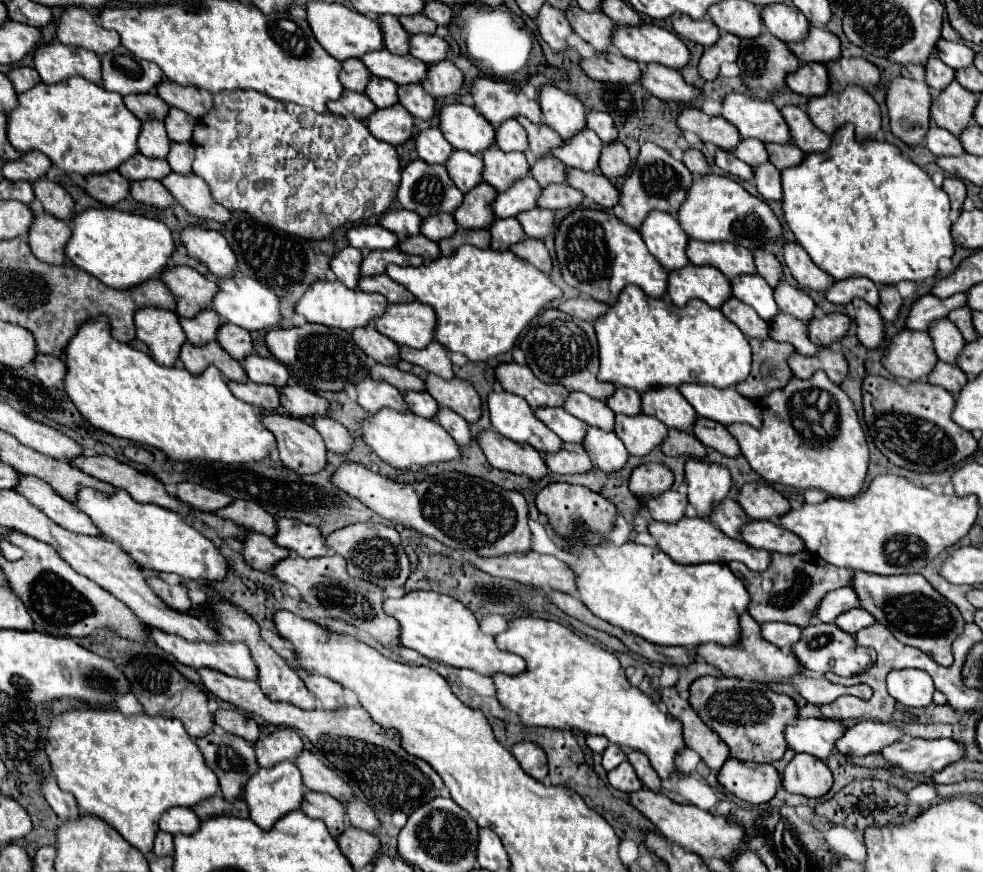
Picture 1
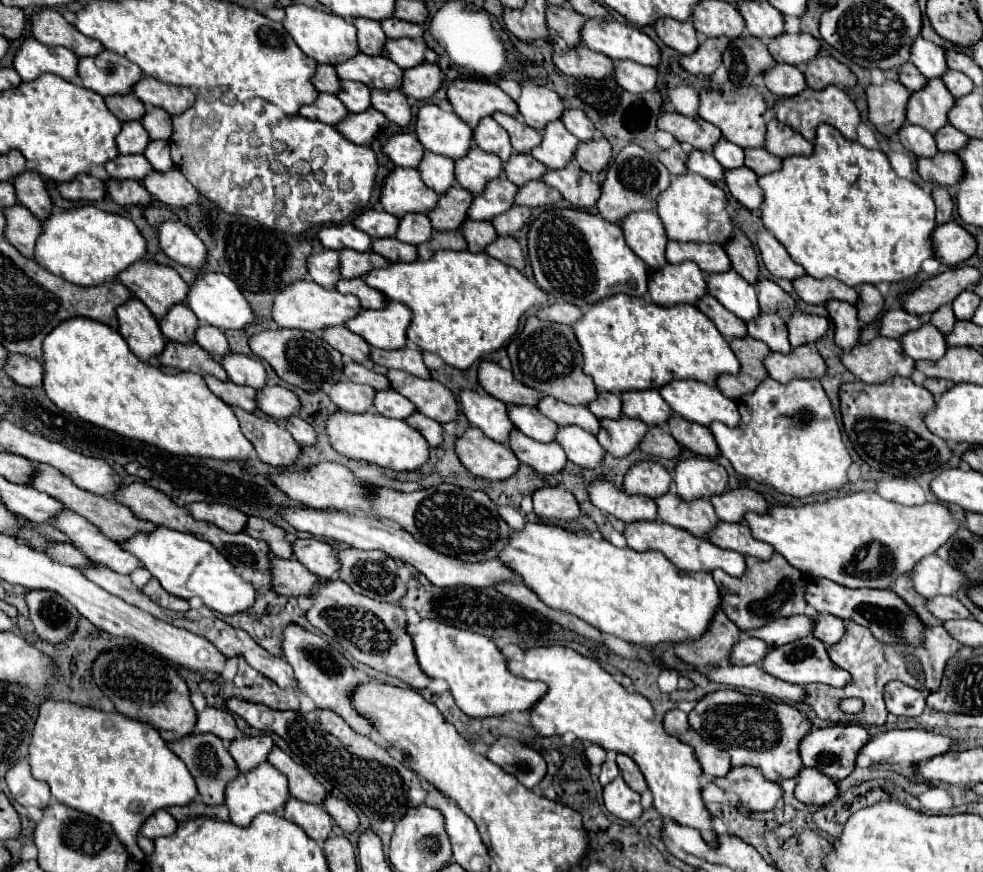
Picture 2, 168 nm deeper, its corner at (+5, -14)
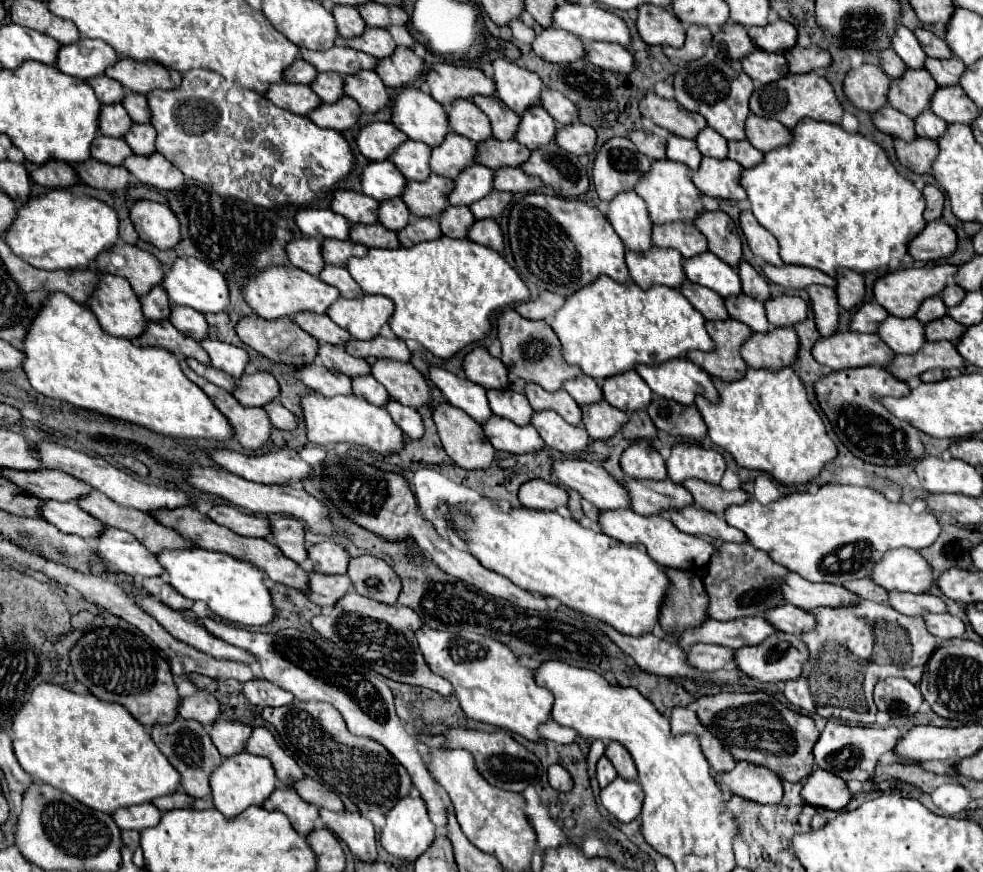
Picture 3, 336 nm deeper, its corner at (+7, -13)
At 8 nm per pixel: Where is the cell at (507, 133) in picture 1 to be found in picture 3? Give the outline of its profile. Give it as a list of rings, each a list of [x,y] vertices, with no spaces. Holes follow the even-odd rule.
[[[456,101],[452,107],[448,107],[448,119],[454,133],[468,137],[474,143],[484,143],[492,139],[488,117],[484,117],[484,113],[480,113],[480,109],[472,101]]]

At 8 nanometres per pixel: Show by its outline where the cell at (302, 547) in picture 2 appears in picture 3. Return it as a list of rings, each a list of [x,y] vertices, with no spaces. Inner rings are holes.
[[[330,541],[308,547],[308,557],[312,561],[312,569],[316,573],[326,573],[326,575],[346,573],[348,561],[350,561],[348,551]]]

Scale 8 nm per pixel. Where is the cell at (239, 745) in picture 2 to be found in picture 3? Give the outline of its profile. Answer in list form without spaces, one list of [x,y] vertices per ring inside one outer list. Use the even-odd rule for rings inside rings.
[[[216,721],[210,729],[212,743],[218,747],[222,757],[234,757],[236,753],[246,751],[244,745],[252,733],[252,727],[234,721]]]

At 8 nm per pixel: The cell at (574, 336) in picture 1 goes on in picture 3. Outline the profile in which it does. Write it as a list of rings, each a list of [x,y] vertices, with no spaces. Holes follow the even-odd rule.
[[[506,309],[498,317],[498,339],[502,343],[502,363],[506,369],[528,383],[538,383],[550,393],[564,389],[564,381],[580,375],[580,369],[564,361],[560,339],[552,333],[552,327],[546,321],[530,321],[520,317],[514,309]]]

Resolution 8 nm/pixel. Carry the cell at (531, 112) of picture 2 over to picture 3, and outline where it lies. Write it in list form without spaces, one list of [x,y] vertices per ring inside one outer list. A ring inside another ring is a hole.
[[[496,59],[492,65],[498,97],[512,111],[520,115],[524,113],[524,109],[530,109],[532,105],[542,105],[540,91],[544,89],[544,83],[536,73],[502,59]]]

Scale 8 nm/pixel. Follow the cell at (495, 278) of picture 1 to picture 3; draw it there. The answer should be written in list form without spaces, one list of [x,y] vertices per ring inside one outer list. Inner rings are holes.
[[[440,237],[436,241],[418,243],[410,249],[370,249],[370,253],[362,259],[352,257],[346,269],[364,289],[364,293],[384,295],[394,301],[396,309],[390,327],[398,335],[398,339],[420,341],[432,355],[442,359],[450,359],[466,345],[488,337],[492,331],[492,319],[498,315],[498,311],[530,299],[530,289],[520,279],[520,275],[506,263],[506,259],[500,253],[486,249],[470,239],[458,241],[450,237]]]

